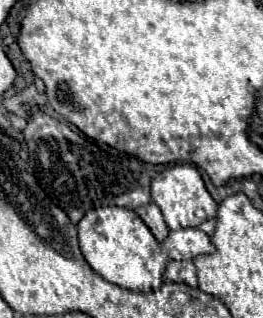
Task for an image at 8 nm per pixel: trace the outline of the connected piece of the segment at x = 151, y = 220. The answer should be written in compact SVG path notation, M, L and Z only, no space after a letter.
M151 202L147 206L139 206L135 212L147 224L147 228L153 232L153 236L157 238L157 242L163 242L165 236L169 234L169 228L167 228L167 224L163 220L163 214L161 214L159 206Z

